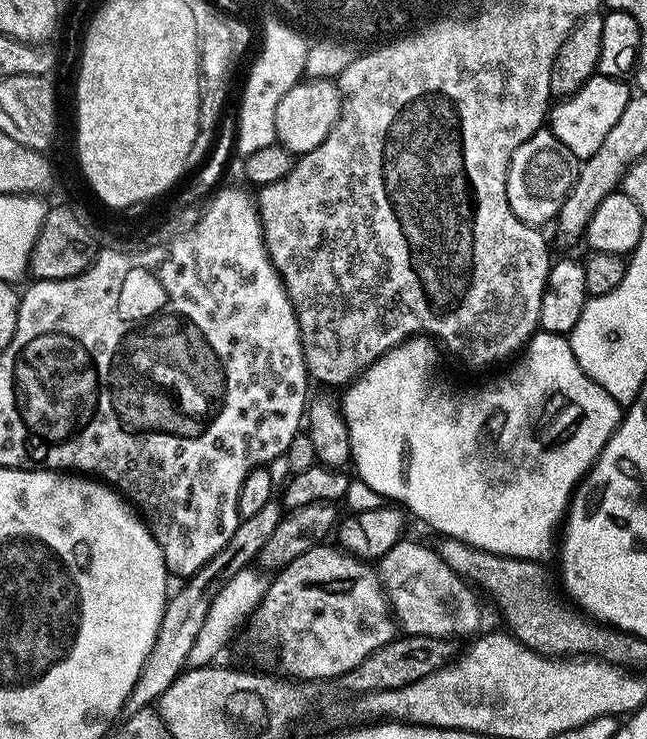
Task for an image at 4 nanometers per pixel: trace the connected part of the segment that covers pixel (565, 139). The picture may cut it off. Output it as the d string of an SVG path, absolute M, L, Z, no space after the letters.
M594 74L581 88L557 99L551 105L546 116L547 127L577 161L583 162L591 158L598 146L602 146L606 134L610 134L614 122L622 118L622 110L626 110L630 99L630 91L624 83L623 79L615 76Z

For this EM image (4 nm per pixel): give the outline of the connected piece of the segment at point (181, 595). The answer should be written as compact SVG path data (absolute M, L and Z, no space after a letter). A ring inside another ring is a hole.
M274 499L262 506L258 513L250 518L241 520L238 528L230 541L208 562L202 566L201 570L189 577L177 593L176 591L169 597L168 604L164 608L163 620L159 626L159 633L156 635L154 646L143 664L142 674L139 675L138 682L127 696L126 702L120 711L121 719L134 716L136 712L151 707L168 689L173 680L187 667L188 656L204 618L208 612L211 600L223 585L225 575L232 576L242 568L251 565L260 555L261 548L269 541L270 536L277 529L278 522L284 513L283 505ZM224 570L226 571L224 572ZM219 578L219 580L218 580Z

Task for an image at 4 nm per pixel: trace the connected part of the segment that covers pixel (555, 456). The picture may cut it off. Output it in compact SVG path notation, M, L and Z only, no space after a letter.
M537 330L537 332L532 335L532 339L528 341L526 347L523 349L522 355L515 361L517 364L514 365L509 372L504 372L501 374L501 376L494 377L489 384L484 384L481 386L481 388L451 388L450 385L443 384L442 381L436 380L435 347L437 348L437 345L433 343L431 339L425 338L421 335L411 337L405 340L404 343L399 344L397 348L390 349L390 351L384 356L379 356L379 358L376 359L376 361L372 363L362 375L356 377L351 384L347 385L347 387L343 389L344 400L342 399L342 415L345 422L348 423L350 446L352 447L351 463L353 465L356 464L355 475L362 482L366 482L366 486L370 486L370 490L377 492L377 494L379 494L385 501L395 502L397 505L403 506L405 509L407 509L409 513L412 511L422 523L429 524L429 526L436 532L441 532L439 534L441 537L449 540L461 540L470 546L481 548L487 552L493 552L499 556L513 556L519 560L535 560L537 562L543 561L545 559L543 556L548 556L551 554L551 552L553 555L554 545L558 540L558 529L561 527L561 525L563 525L565 515L568 511L568 501L572 499L573 492L575 492L576 488L579 486L580 481L588 475L588 472L592 468L592 463L595 462L595 460L597 460L602 454L602 450L606 446L606 442L610 437L612 437L614 430L620 424L620 418L622 415L621 404L614 402L614 398L610 398L610 394L606 394L606 390L602 390L602 386L598 386L598 382L594 382L594 378L590 378L588 375L586 375L586 373L582 370L582 366L578 366L578 358L574 358L574 354L572 353L572 342L568 336L559 336L553 332Z

